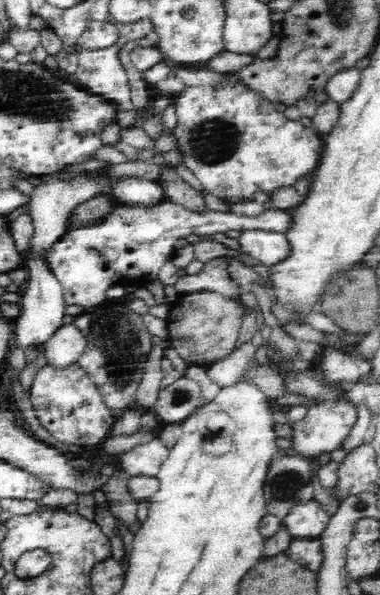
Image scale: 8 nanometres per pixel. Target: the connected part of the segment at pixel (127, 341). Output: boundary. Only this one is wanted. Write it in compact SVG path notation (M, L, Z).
M104 302L100 306L91 314L74 318L73 323L86 338L85 350L77 364L97 385L103 401L113 411L114 417L119 418L125 409L132 406L133 396L144 375L149 351L156 340L143 324L142 315L133 312L129 305Z

